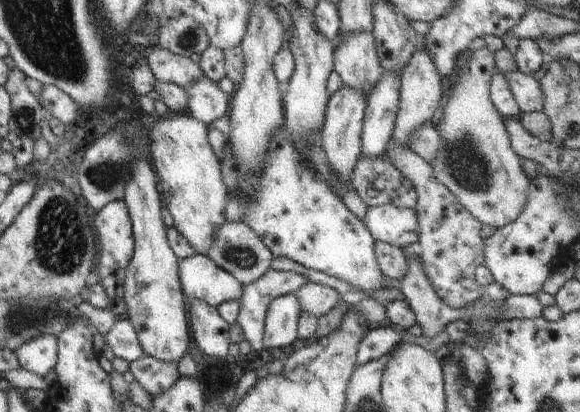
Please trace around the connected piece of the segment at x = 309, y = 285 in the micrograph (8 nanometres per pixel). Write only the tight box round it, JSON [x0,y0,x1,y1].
[295,282,342,317]

